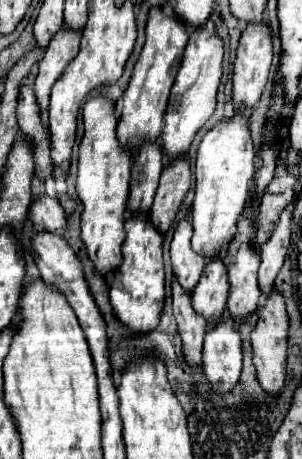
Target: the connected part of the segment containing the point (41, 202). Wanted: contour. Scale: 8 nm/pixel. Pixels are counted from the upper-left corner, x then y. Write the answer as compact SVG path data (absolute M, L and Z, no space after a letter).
M40 195L30 211L28 211L28 217L32 219L32 223L42 229L42 231L48 231L48 233L54 233L54 235L64 235L66 229L68 229L68 215L66 211L62 209L62 205L58 203L56 197L50 197L50 195Z

